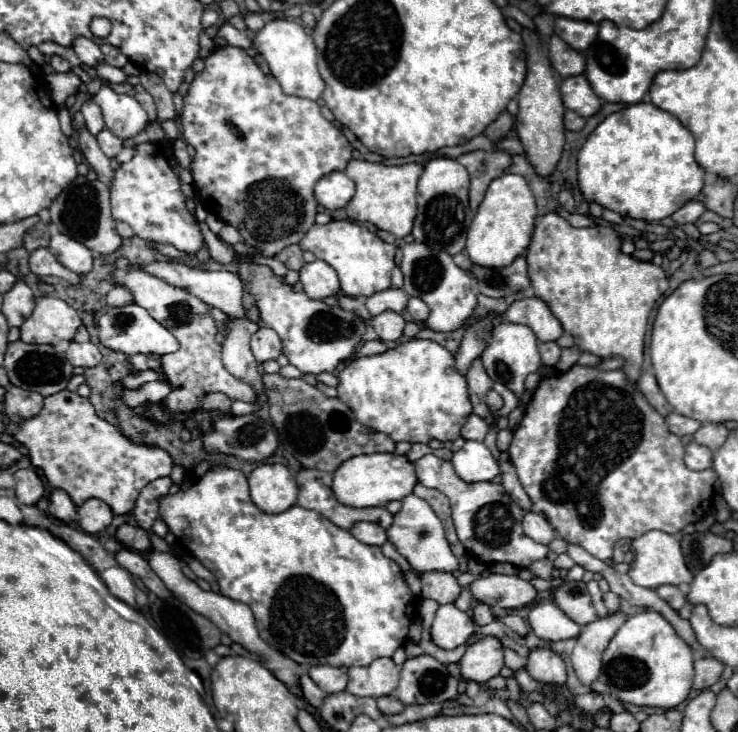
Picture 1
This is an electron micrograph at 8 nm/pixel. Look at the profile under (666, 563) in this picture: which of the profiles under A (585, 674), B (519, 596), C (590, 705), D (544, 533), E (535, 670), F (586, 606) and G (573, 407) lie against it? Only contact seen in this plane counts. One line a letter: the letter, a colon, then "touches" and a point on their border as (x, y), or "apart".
A: apart
B: apart
C: apart
D: apart
E: apart
F: apart
G: touches (652, 530)

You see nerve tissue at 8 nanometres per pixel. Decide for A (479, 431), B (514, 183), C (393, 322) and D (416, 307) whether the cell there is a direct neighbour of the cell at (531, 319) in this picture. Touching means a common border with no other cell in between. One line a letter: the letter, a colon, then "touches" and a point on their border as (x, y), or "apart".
A: apart
B: apart
C: apart
D: apart

